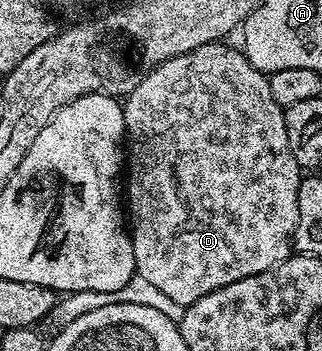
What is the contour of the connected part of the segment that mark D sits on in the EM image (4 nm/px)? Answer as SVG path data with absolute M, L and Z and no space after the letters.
M222 41L210 42L201 48L189 51L188 54L182 54L176 58L165 60L159 66L151 69L141 80L141 84L137 84L137 88L133 88L133 92L127 95L122 103L123 108L123 128L125 131L125 178L127 174L127 190L125 186L125 210L129 215L129 233L131 243L133 244L133 260L135 261L135 272L141 276L145 276L145 280L149 280L149 284L154 284L160 292L165 292L165 296L169 296L172 300L177 300L177 304L181 304L184 308L192 306L197 300L201 300L201 296L205 296L209 292L213 292L217 288L221 288L225 284L233 284L242 278L248 278L254 274L265 272L269 268L273 268L279 262L292 257L293 239L295 236L295 224L299 215L299 183L301 181L301 167L297 164L297 160L293 160L293 152L289 152L289 140L285 136L285 116L283 115L284 107L277 104L277 100L273 100L273 92L269 92L269 77L262 70L253 68L253 64L249 64L247 55L242 49L231 46L223 46Z

